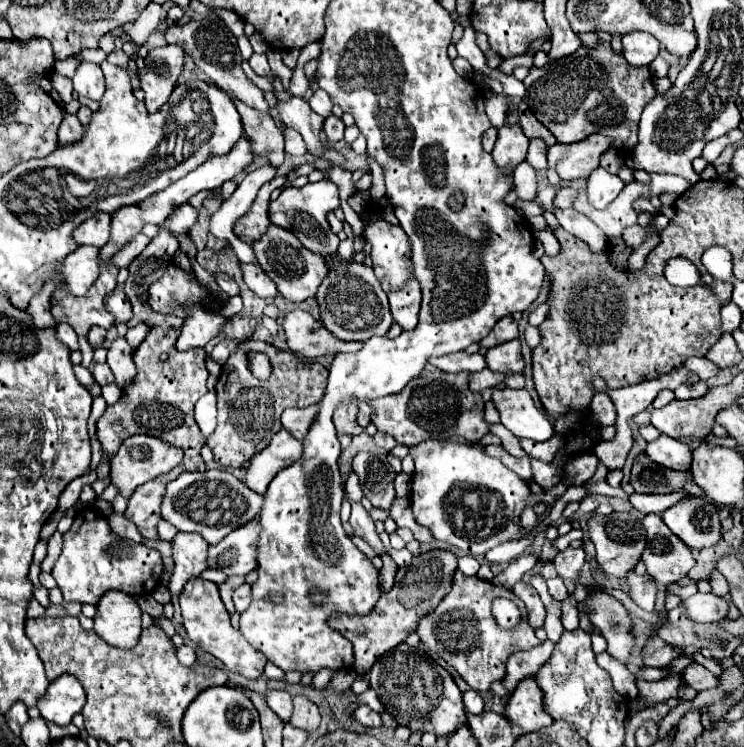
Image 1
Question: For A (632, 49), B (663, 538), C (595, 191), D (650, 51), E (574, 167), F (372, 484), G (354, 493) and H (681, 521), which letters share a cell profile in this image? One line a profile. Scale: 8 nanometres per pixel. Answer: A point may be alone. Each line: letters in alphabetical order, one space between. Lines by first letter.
A D
B
C
E
F
G
H

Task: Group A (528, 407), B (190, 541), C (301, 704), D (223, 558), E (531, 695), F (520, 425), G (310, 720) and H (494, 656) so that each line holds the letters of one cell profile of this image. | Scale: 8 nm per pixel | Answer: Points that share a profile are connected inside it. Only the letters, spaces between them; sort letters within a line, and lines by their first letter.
A F
B
C G
D
E
H

